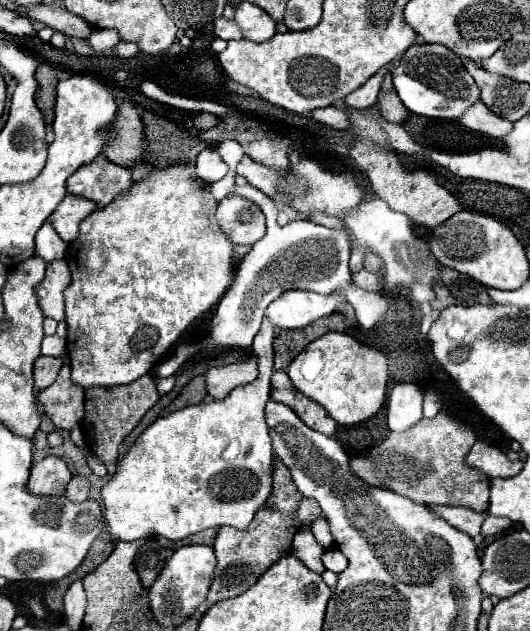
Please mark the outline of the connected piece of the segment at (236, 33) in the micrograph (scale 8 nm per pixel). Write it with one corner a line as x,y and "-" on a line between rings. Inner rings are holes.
219,17
215,19
215,35
219,39
225,39
225,41
231,41
231,39
241,39
241,29
237,27
237,23
233,19
225,19
225,17

